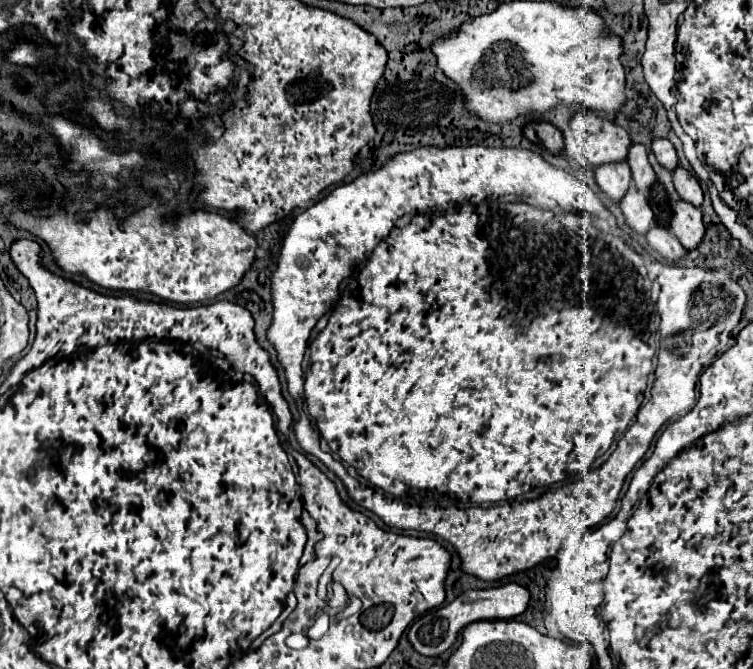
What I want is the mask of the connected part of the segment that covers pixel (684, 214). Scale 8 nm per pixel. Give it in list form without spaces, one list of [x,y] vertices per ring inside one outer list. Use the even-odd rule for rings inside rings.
[[[678,200],[672,210],[674,210],[672,220],[670,220],[672,232],[680,238],[680,242],[684,244],[686,250],[696,248],[696,244],[700,244],[700,240],[704,236],[704,224],[702,224],[700,208],[692,206],[690,202]]]

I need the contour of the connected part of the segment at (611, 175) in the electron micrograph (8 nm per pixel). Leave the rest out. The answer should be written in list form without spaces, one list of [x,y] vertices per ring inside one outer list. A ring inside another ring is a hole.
[[[628,162],[602,164],[594,168],[594,172],[596,172],[596,182],[602,188],[602,192],[606,192],[614,202],[620,202],[632,182]]]

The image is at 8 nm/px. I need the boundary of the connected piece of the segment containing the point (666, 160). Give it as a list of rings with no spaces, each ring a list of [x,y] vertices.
[[[654,138],[652,140],[652,152],[658,158],[658,162],[662,166],[666,166],[668,170],[674,170],[678,166],[678,156],[676,156],[676,148],[670,140],[666,138]]]

